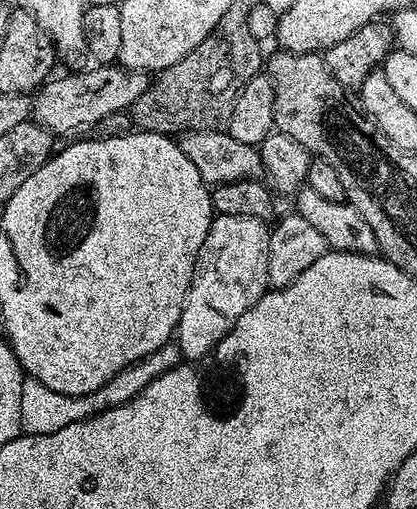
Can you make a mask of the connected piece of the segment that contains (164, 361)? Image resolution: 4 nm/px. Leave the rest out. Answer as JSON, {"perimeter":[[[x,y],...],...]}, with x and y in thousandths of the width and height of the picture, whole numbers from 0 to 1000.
{"perimeter":[[[427,670],[398,672],[386,684],[376,684],[376,692],[348,699],[338,709],[321,711],[314,719],[302,719],[290,733],[271,739],[271,747],[261,747],[230,772],[197,774],[194,778],[139,774],[127,770],[127,762],[108,762],[108,754],[98,754],[79,741],[58,741],[50,762],[53,851],[65,857],[125,853],[165,833],[216,821],[223,813],[240,813],[247,806],[259,806],[273,798],[295,798],[309,786],[326,782],[357,752],[376,747],[376,739],[386,739],[398,727],[410,727],[439,709],[441,701],[429,688]]]}

